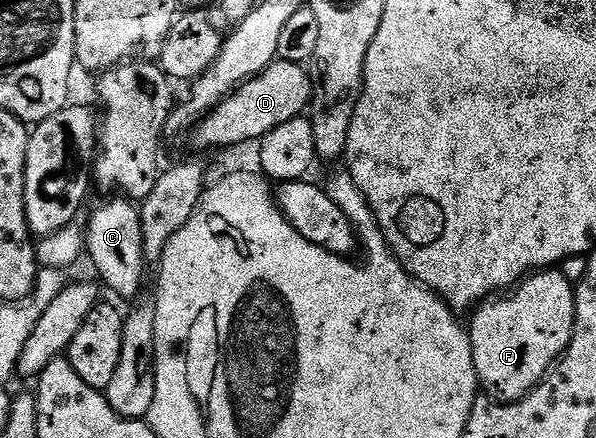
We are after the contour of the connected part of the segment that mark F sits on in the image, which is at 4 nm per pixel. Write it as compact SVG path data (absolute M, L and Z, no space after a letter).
M547 268L523 278L513 292L487 300L473 311L474 319L468 322L472 360L481 389L491 399L502 404L519 402L521 398L527 398L546 379L546 374L561 358L574 335L575 289L576 286L565 278L561 269Z

